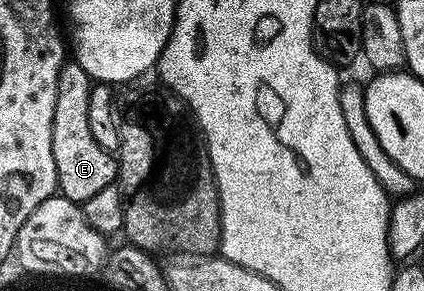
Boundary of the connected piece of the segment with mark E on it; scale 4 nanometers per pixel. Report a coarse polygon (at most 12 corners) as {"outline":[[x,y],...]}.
{"outline":[[57,76],[53,160],[60,195],[84,203],[117,178],[89,132],[93,80]]}

